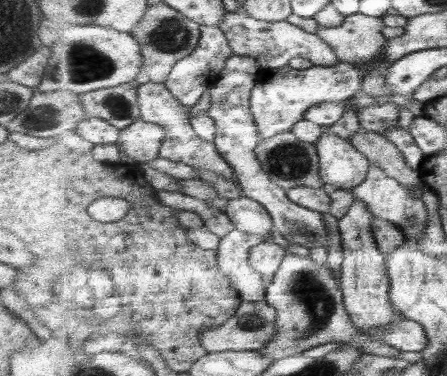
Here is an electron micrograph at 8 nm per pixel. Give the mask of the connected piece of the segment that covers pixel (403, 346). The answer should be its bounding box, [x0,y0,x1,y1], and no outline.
[380,318,430,352]

